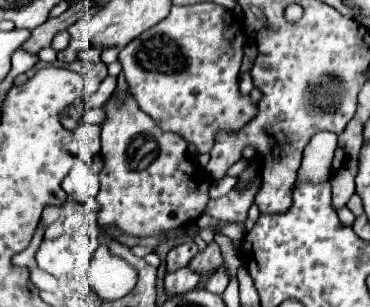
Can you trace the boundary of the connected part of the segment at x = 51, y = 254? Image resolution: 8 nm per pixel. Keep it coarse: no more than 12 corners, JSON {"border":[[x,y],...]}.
{"border":[[60,238],[42,240],[36,264],[44,272],[60,278],[62,270]]}

